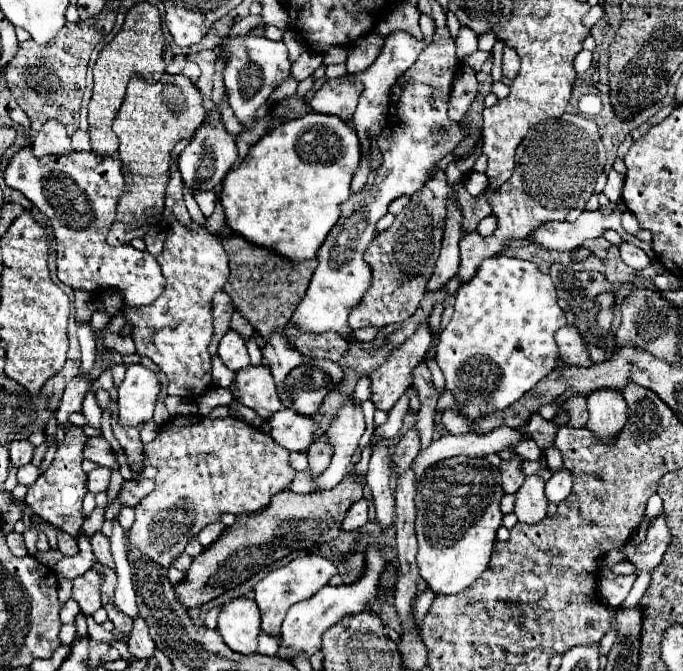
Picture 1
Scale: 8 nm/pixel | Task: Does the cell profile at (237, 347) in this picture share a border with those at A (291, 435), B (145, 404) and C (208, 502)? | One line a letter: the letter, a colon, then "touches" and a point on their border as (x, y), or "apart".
A: apart
B: apart
C: apart

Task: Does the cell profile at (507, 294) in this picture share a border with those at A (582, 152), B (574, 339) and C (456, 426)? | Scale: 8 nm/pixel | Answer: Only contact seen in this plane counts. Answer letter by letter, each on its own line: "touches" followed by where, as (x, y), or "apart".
A: touches (478, 264)
B: touches (556, 340)
C: touches (461, 415)

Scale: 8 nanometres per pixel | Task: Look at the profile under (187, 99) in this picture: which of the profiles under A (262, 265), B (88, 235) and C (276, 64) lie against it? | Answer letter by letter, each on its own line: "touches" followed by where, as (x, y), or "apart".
A: apart
B: touches (117, 205)
C: apart

